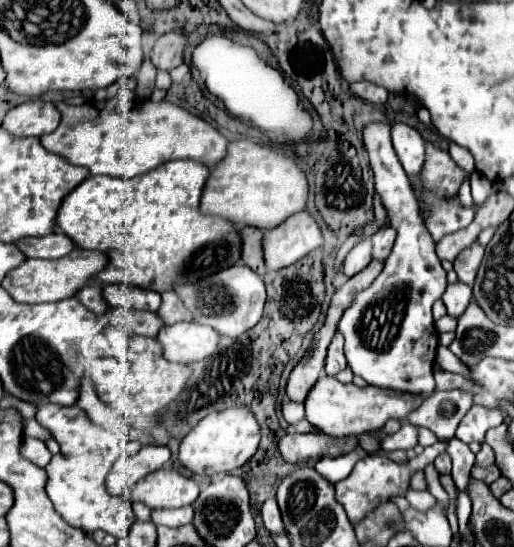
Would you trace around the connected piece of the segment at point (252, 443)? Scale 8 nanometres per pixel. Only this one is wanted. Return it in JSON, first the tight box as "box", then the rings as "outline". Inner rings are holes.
{"box":[180,406,260,476],"outline":[[[234,406],[222,412],[212,412],[202,422],[198,422],[196,428],[190,430],[190,434],[182,440],[180,462],[196,474],[212,476],[220,472],[230,472],[234,468],[240,468],[256,454],[260,438],[260,424],[254,412],[246,406]]]}

